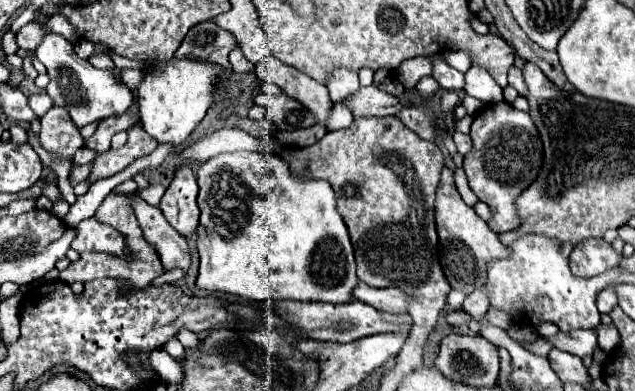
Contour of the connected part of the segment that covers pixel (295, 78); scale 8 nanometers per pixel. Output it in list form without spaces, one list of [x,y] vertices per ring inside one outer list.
[[[270,54],[264,56],[256,64],[256,72],[264,82],[272,82],[272,84],[280,86],[284,94],[302,102],[324,126],[324,122],[330,114],[330,108],[332,108],[332,100],[330,100],[328,88],[324,84],[312,80],[310,76],[294,70],[292,66],[280,62],[278,58],[274,58]]]

